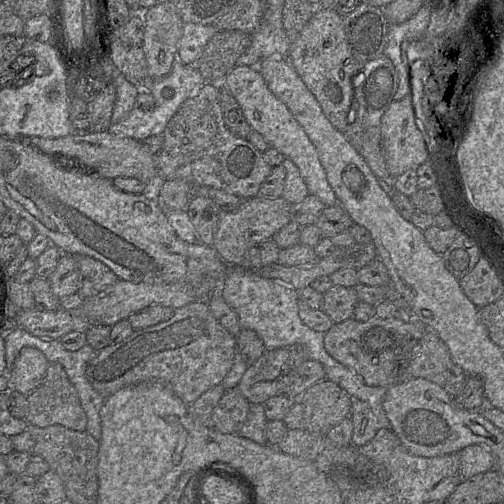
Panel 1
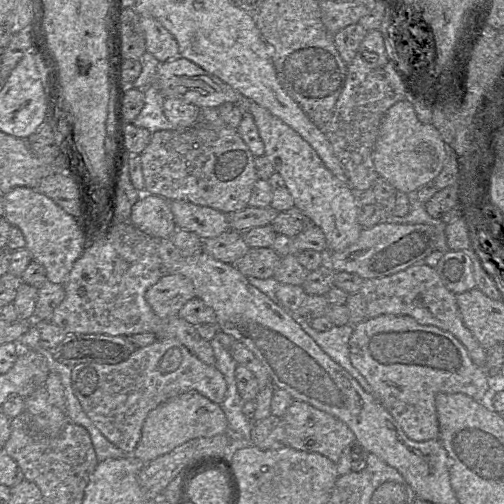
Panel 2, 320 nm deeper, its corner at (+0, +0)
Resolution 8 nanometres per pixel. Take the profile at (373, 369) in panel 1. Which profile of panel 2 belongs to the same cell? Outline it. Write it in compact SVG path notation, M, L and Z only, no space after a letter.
M380 315L354 325L349 351L352 365L371 385L373 396L393 416L405 435L417 442L439 437L435 406L438 393L462 393L476 401L487 402L493 385L500 380L500 372L498 376L489 376L474 364L464 345L453 334L433 325L419 324L408 315Z

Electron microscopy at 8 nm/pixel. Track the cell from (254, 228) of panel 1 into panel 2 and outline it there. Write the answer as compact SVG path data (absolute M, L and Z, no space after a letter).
M171 201L177 229L195 233L201 240L214 238L231 229L229 215L188 201Z

